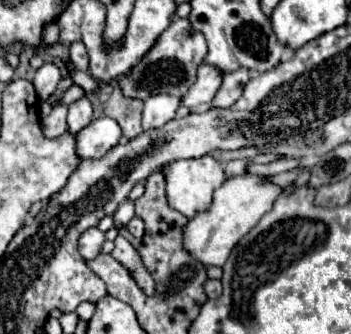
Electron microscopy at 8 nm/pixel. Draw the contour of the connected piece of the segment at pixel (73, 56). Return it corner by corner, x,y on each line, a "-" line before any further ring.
72,43
72,47
70,47
70,61
68,63
74,69
78,69
78,71
88,71
88,55
86,55
84,43

